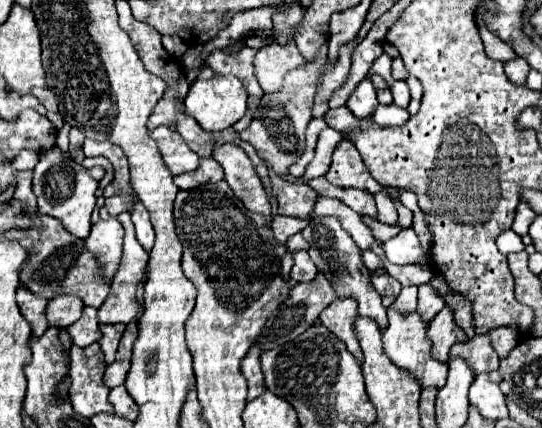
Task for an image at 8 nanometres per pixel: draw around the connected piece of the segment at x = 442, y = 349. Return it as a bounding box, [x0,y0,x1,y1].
[429,308,467,364]

